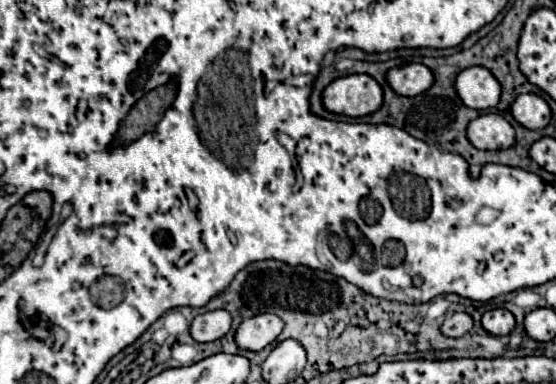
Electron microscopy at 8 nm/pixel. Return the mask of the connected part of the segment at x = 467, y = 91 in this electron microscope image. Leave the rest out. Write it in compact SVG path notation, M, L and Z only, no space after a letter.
M473 66L457 76L457 94L465 106L475 110L495 108L501 98L501 84L483 66Z

